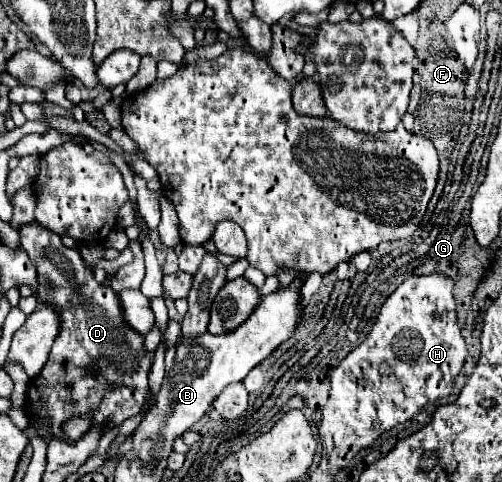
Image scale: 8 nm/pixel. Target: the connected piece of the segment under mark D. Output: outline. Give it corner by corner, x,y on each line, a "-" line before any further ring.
35,221
21,227
19,235
21,235
21,247
27,251
27,255
31,257
37,269
37,301
55,309
55,313
59,313
59,323
61,323
59,337
55,339
51,347
51,357
47,359
47,365
43,365
41,373
33,377
29,383
27,393
33,393
33,395
27,403
27,409
39,421
49,423
49,431
53,437
59,437
59,441
69,445
75,445
75,443
67,439
63,423
71,417
91,417
93,425
105,425
101,429
101,433
105,435
113,427
121,425
125,419
141,413
145,405
145,397
149,393
147,377
149,377
155,353
145,349
145,337
141,333
135,333
135,329
133,331
129,329
123,317
123,309
121,309
121,301
117,293
95,279
93,269
85,265
77,249
65,247
57,233
43,229

